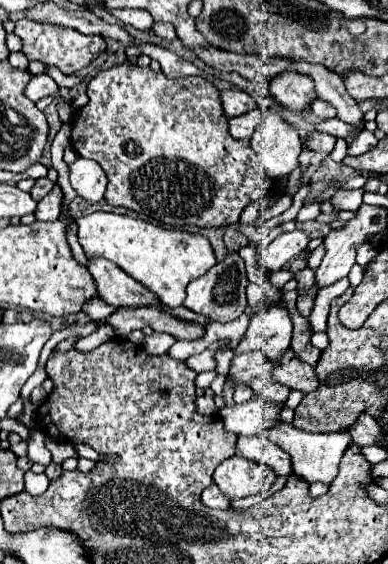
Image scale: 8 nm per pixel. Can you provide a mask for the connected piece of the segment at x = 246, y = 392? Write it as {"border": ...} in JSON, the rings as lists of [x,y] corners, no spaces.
{"border":[[[228,375],[226,376],[226,382],[233,387],[233,398],[237,404],[245,403],[253,397],[254,393],[250,387],[244,385],[234,385]]]}

